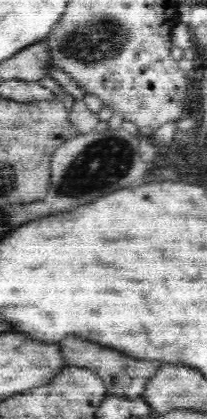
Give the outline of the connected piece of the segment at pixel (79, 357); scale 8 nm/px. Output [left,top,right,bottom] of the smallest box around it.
[60,336,160,398]

